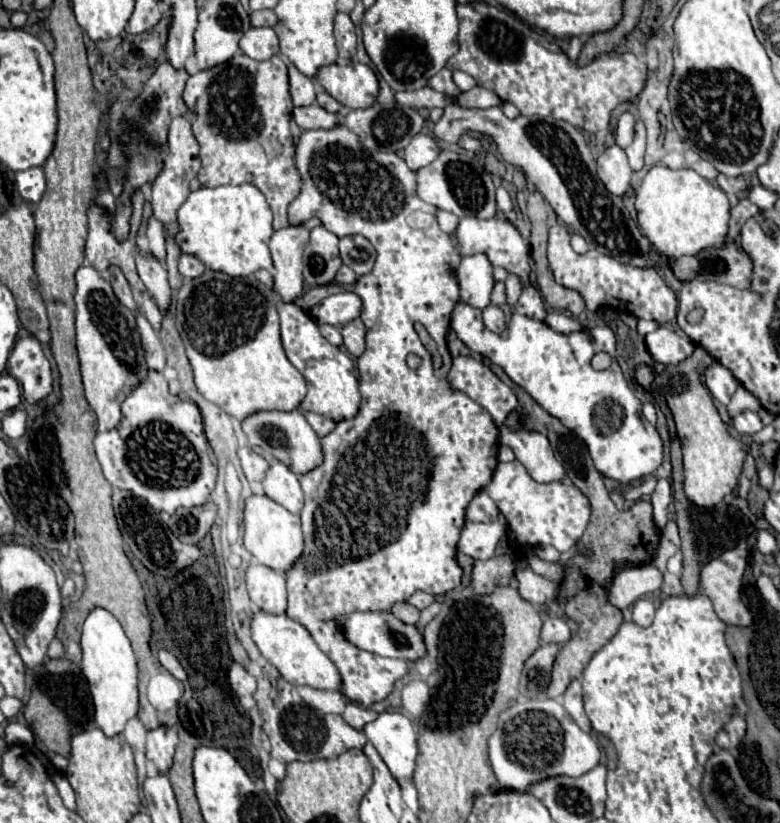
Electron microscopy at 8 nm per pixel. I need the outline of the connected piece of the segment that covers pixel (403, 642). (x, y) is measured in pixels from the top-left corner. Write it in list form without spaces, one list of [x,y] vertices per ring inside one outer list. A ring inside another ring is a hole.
[[[354,612],[354,614],[342,616],[340,630],[348,636],[352,644],[356,644],[362,650],[374,652],[378,656],[402,658],[402,660],[412,660],[412,662],[426,656],[426,648],[424,648],[422,634],[418,632],[418,628],[404,624],[392,612]]]

